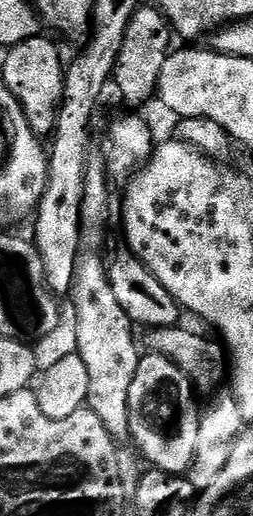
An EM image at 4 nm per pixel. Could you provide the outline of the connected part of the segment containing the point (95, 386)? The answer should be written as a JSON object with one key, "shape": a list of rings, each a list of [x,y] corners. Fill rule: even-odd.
{"shape":[[[91,159],[86,166],[86,181],[82,198],[82,243],[78,249],[78,257],[74,263],[74,277],[70,283],[68,299],[74,307],[72,325],[78,339],[77,355],[84,358],[84,366],[88,366],[88,398],[85,407],[92,411],[104,422],[104,430],[113,436],[115,441],[122,442],[130,436],[130,411],[128,410],[128,390],[132,390],[132,378],[136,374],[136,366],[140,359],[138,344],[134,341],[135,325],[130,316],[116,302],[116,290],[112,290],[112,282],[108,271],[107,257],[102,257],[102,231],[110,220],[110,183],[108,169],[101,159]]]}

